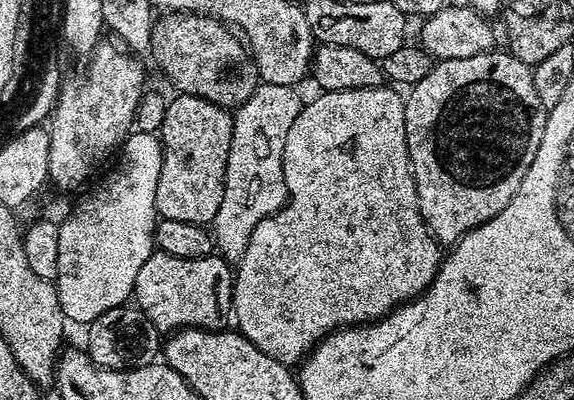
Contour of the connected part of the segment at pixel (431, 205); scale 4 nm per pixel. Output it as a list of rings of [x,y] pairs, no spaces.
[[[508,51],[497,52],[437,61],[430,73],[411,86],[409,97],[407,93],[404,98],[407,151],[419,211],[434,239],[445,247],[456,245],[462,235],[487,223],[511,203],[543,139],[547,110],[539,103],[539,95],[535,95],[532,68]]]

